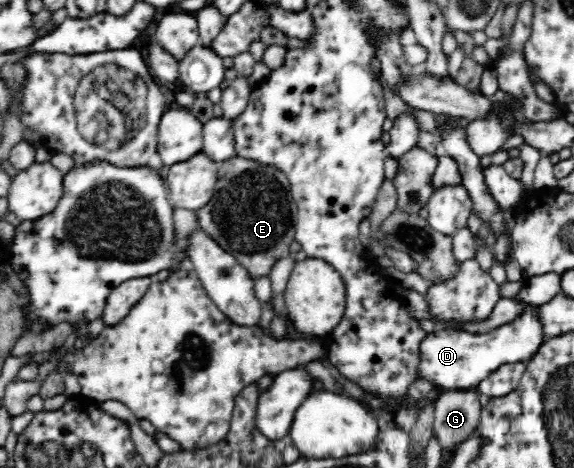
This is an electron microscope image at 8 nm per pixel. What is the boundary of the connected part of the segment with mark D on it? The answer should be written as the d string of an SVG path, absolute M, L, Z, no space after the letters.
M528 304L511 323L505 323L487 334L476 337L451 327L436 328L421 342L418 374L423 379L433 381L441 391L472 390L504 363L525 363L537 353L546 339L538 308L532 304Z

